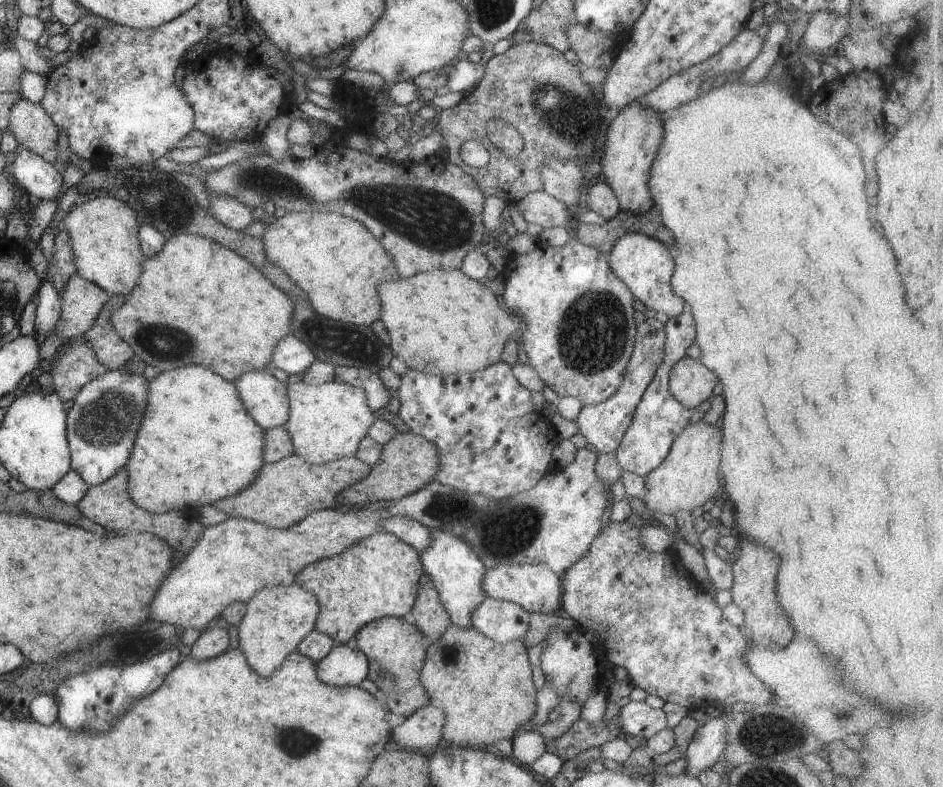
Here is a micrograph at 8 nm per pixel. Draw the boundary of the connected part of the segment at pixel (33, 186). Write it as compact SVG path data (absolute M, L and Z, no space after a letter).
M29 149L19 150L9 166L11 176L17 179L25 194L31 194L43 201L59 200L61 175L56 168Z

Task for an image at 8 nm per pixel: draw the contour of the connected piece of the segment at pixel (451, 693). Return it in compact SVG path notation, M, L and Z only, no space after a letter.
M450 624L442 635L426 648L418 681L427 691L431 703L444 712L443 743L461 748L483 749L489 748L501 738L511 740L516 734L515 731L529 722L536 711L536 690L531 683L531 666L526 648L520 639L499 644L478 630Z

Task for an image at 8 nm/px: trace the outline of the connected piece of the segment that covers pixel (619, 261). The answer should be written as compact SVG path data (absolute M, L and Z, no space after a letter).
M627 233L620 236L607 253L610 270L647 309L655 310L656 313L662 312L668 317L682 313L683 300L675 296L670 287L674 266L671 262L671 254L664 244L649 235Z

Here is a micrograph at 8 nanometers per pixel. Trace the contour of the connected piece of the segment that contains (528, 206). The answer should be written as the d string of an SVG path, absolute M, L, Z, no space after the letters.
M545 191L530 192L515 205L526 223L539 224L542 229L563 227L568 221L574 220L567 213L567 205Z

